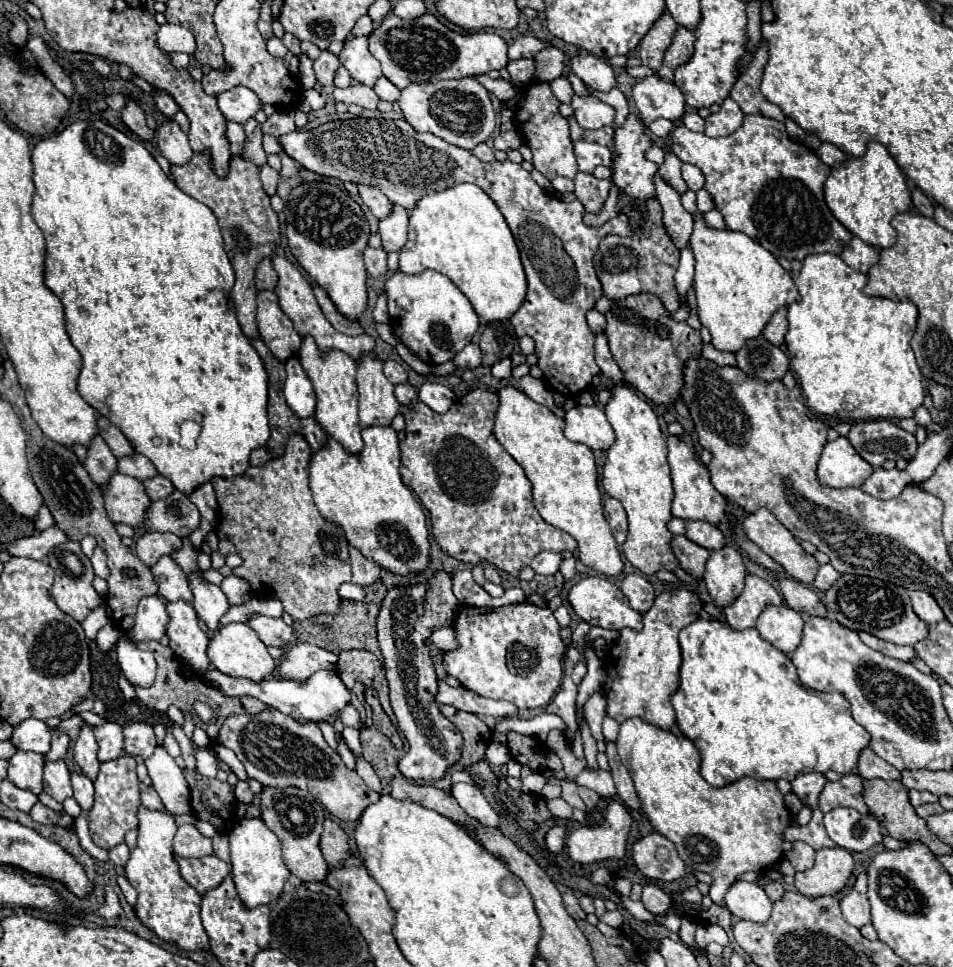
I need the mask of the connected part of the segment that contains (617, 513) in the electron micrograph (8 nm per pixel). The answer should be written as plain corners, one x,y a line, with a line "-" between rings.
607,497
603,509
605,509
607,521
609,521
609,527
613,531
613,537
617,541
617,545
623,545
625,539
627,539
627,529
629,529
629,525
627,525
627,513
625,513
623,505
617,499

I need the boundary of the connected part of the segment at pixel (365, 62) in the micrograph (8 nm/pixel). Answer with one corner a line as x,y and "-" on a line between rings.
347,37
343,51
339,53
339,61
351,73
351,77
363,85
373,87
381,77
381,65
369,53
367,37

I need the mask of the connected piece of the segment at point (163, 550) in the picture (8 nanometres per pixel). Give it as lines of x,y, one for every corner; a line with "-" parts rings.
145,533
135,543
135,553
145,565
157,563
159,557
171,555
177,547
181,547
181,537
169,533

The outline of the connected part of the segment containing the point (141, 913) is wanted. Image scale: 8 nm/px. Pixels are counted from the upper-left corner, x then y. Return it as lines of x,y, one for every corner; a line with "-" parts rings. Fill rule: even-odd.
139,807
139,839
137,847
131,851
131,857
125,865
125,877
139,893
137,897
137,917
139,921
155,931
157,937
163,941
171,941
181,949
195,951
195,949
209,949
207,933
201,925
199,907
201,907
201,895
183,881
179,875
179,867
173,861
173,849
171,841
177,833
177,825
171,813
167,811
149,811
147,807

